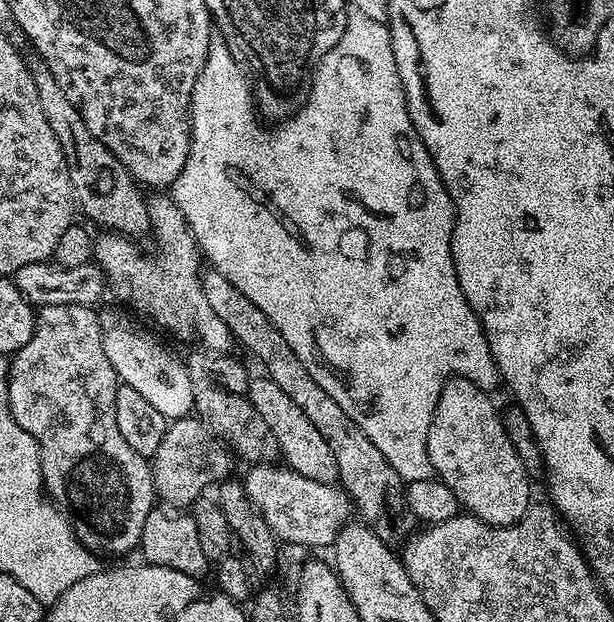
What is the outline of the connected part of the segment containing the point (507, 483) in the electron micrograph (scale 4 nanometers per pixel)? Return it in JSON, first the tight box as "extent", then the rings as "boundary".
{"extent":[426,377,533,527],"boundary":[[[449,377],[434,407],[434,417],[430,423],[429,434],[426,435],[426,451],[430,455],[433,474],[446,487],[450,487],[459,504],[471,516],[493,527],[513,525],[524,518],[533,504],[533,482],[522,467],[522,459],[518,459],[518,451],[514,451],[514,443],[510,443],[510,435],[506,435],[506,427],[502,427],[501,410],[498,405],[496,409],[495,403],[488,397],[491,396],[485,390],[470,383],[465,377]]]}

